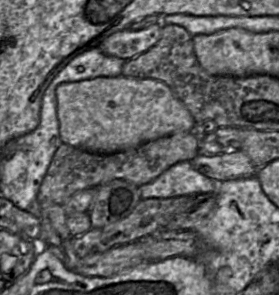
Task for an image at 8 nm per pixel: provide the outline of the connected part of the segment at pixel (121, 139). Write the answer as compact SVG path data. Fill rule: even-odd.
M123 76L67 82L56 89L62 143L97 154L113 154L165 136L195 131L196 122L163 82Z

